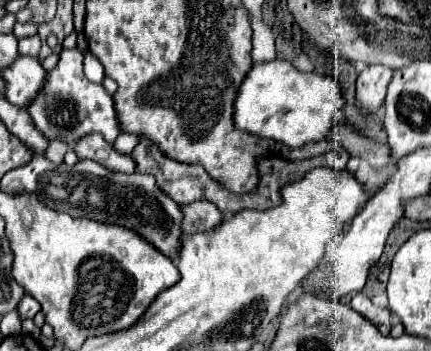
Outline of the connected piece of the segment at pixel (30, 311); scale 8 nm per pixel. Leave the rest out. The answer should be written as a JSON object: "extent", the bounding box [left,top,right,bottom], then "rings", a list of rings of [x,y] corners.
{"extent":[17,294,41,320],"rings":[[[25,294],[25,296],[21,298],[19,306],[17,306],[17,312],[19,312],[21,320],[23,320],[23,318],[33,318],[39,310],[41,310],[39,302],[37,302],[37,300],[33,300],[33,296],[29,296],[29,294]]]}

